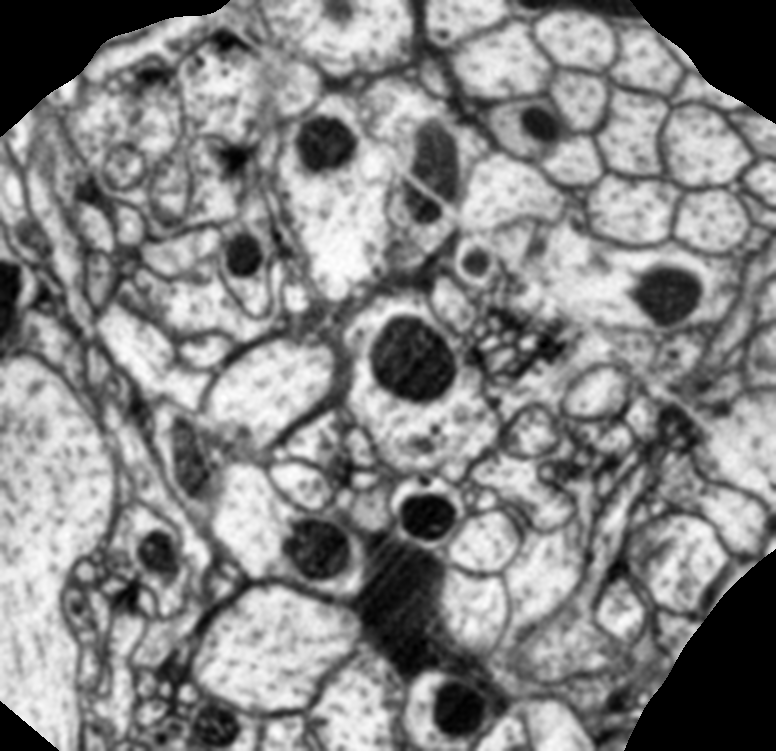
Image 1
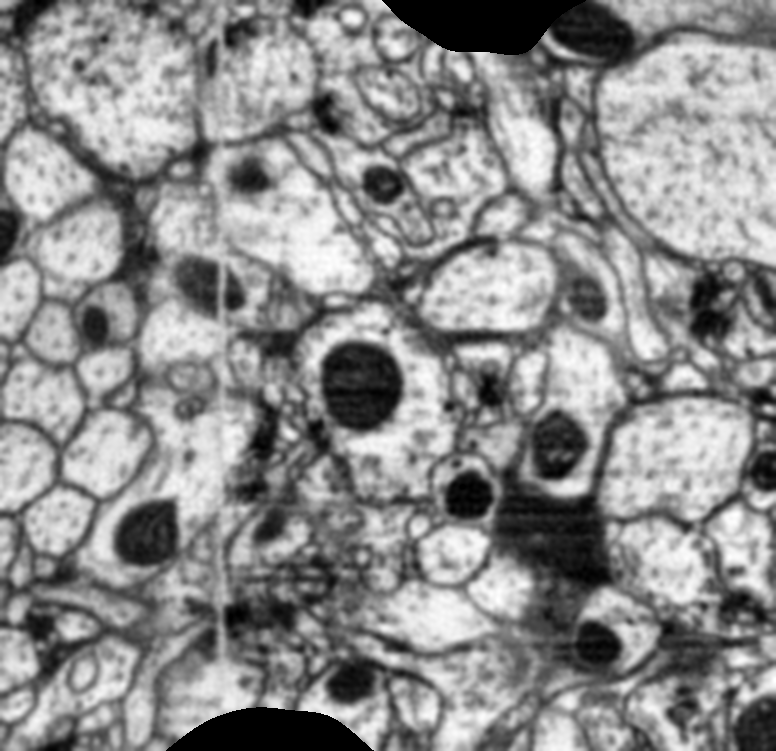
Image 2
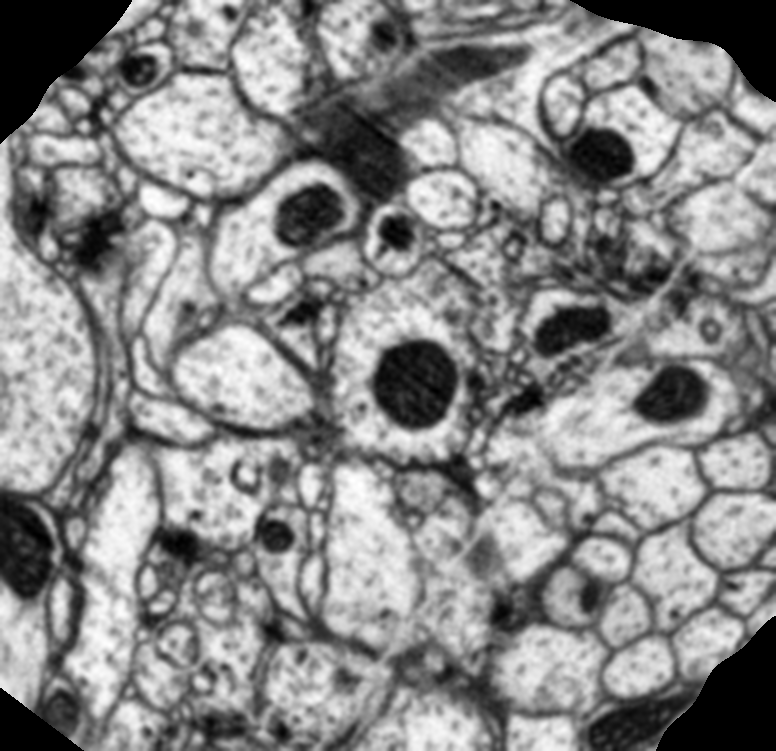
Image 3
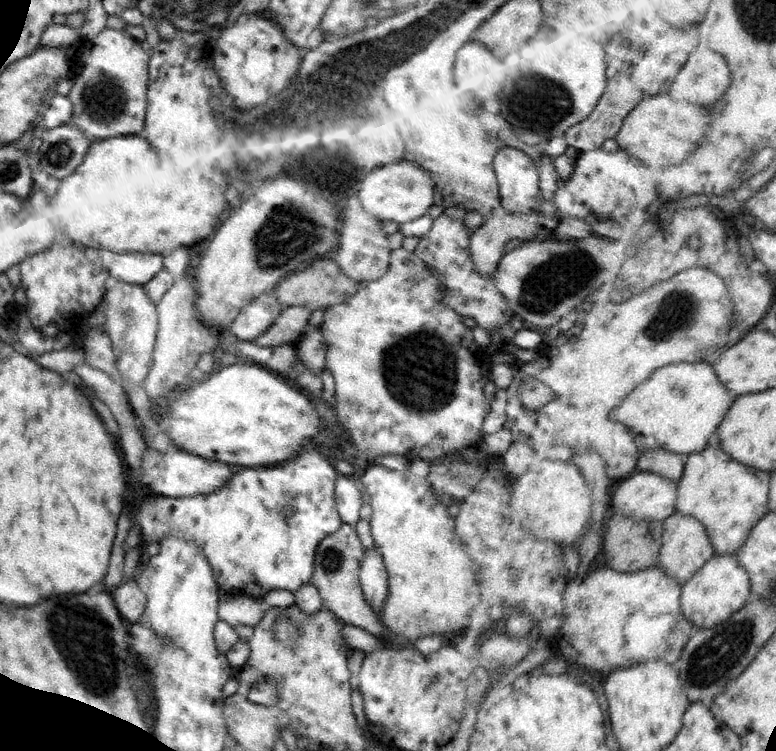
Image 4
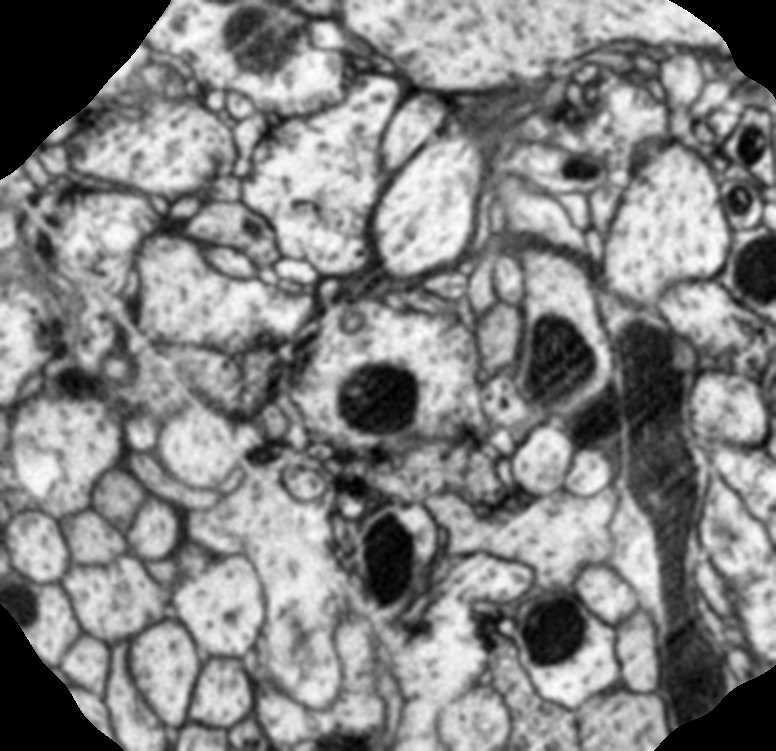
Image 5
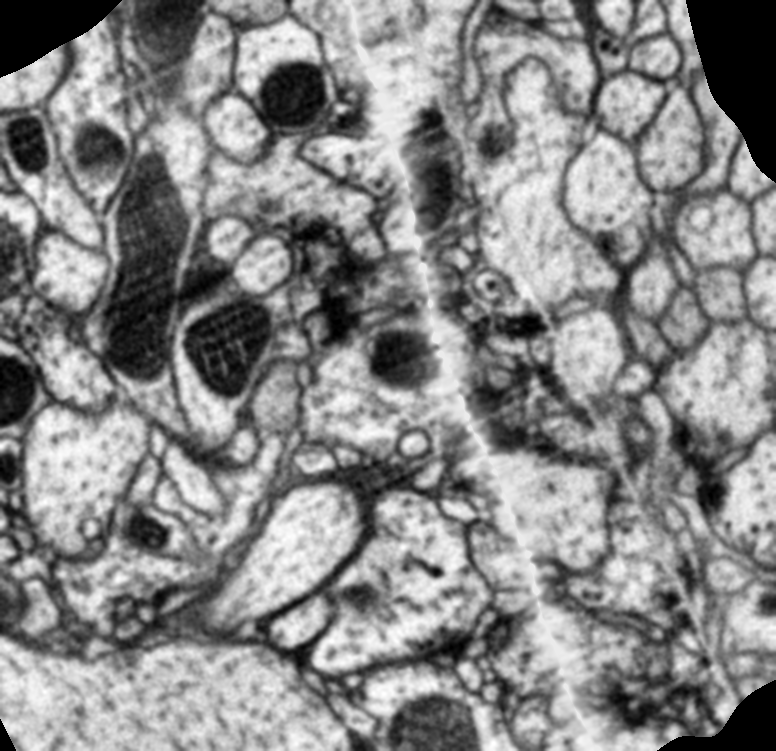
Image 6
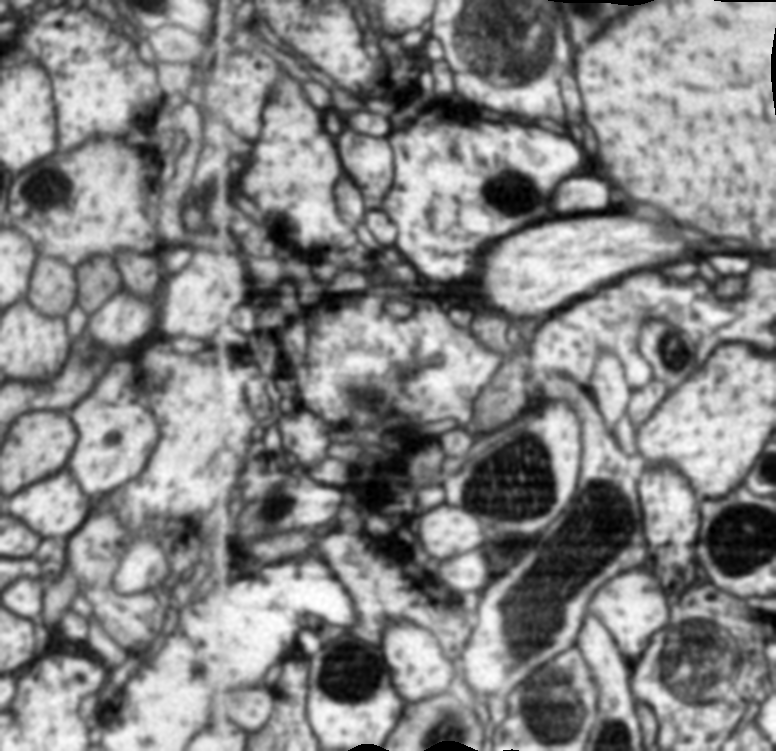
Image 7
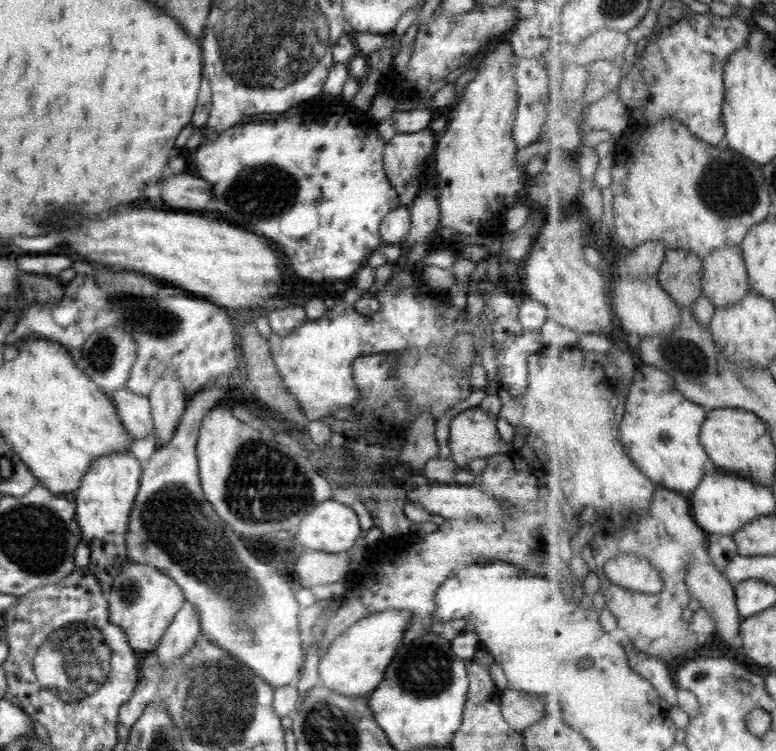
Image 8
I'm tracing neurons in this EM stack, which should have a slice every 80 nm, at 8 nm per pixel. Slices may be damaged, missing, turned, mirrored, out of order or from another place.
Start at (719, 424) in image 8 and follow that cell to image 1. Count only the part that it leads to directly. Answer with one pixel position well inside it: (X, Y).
(700, 149)

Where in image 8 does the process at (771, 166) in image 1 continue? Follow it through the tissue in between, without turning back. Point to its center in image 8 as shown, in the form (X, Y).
(765, 535)

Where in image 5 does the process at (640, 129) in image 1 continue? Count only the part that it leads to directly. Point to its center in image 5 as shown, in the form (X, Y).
(119, 601)

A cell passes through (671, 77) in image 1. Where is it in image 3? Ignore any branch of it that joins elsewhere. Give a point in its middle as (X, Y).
(706, 644)

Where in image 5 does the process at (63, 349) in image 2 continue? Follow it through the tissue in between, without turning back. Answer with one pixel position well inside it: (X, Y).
(91, 539)

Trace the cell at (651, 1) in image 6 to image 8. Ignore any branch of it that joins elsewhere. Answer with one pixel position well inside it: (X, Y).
(769, 568)

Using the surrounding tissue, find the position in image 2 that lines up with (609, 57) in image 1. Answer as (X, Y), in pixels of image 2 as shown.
(2, 340)

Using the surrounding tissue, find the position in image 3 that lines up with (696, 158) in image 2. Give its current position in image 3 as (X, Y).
(11, 364)

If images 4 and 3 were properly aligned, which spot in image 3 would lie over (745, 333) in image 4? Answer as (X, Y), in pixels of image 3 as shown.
(736, 432)

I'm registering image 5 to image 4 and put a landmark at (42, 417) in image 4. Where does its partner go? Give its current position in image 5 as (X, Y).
(520, 45)

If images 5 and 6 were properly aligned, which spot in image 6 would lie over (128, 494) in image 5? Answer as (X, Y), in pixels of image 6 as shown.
(667, 318)

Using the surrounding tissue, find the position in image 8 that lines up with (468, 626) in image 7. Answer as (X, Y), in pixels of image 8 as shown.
(307, 626)

